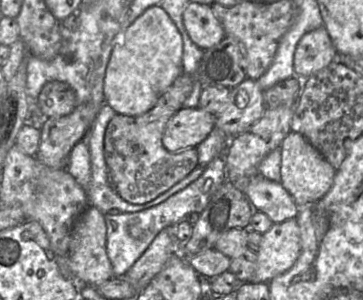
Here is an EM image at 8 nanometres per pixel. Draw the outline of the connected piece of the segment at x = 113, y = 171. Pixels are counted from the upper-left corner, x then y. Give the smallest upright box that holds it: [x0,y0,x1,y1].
[104,74,198,204]

